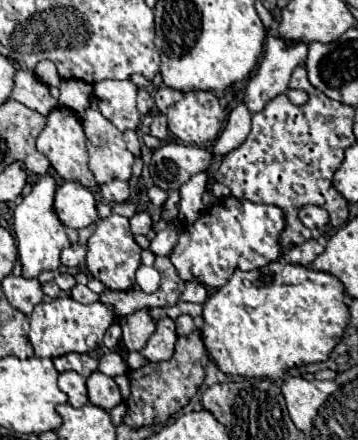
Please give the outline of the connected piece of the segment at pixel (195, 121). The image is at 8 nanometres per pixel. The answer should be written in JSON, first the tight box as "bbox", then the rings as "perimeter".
{"bbox":[167,92,227,144],"perimeter":[[[187,92],[179,102],[167,110],[169,132],[183,144],[205,144],[215,140],[223,128],[227,112],[219,106],[219,100],[213,92]]]}

